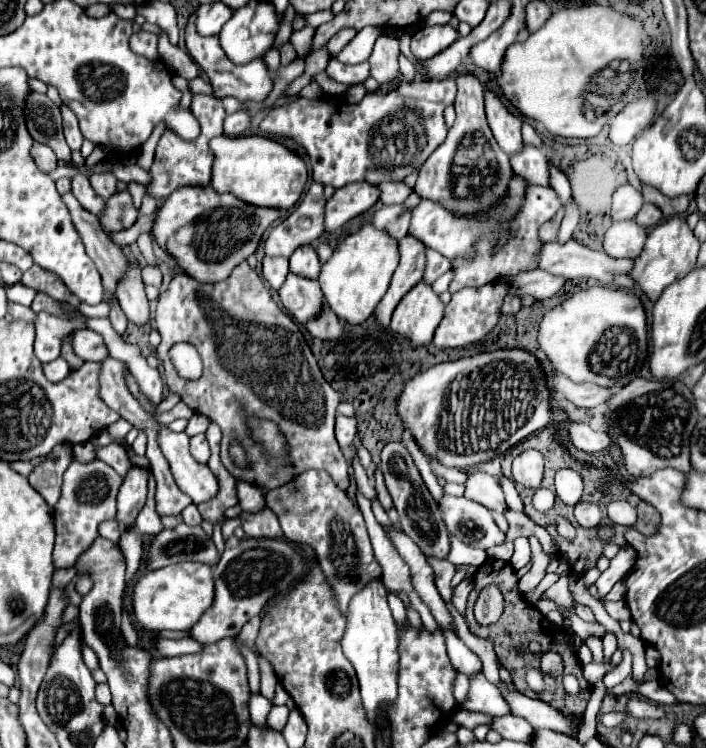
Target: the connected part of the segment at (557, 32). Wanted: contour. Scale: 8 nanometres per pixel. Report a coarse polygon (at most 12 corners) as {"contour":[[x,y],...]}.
{"contour":[[602,5],[556,11],[496,79],[524,117],[588,139],[582,91],[646,59],[642,25]]}

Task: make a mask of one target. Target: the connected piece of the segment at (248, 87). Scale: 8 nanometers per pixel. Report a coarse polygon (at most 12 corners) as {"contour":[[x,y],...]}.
{"contour":[[186,25],[190,57],[214,97],[264,101],[272,79],[262,59],[242,67],[226,59],[218,37]]}

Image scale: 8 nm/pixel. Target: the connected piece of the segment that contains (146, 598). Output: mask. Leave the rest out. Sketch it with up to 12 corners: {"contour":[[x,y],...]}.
{"contour":[[212,567],[140,577],[136,625],[186,631],[214,603]]}

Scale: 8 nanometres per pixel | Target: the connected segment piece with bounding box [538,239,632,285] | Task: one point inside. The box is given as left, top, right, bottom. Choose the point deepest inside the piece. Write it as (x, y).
(574, 260)

